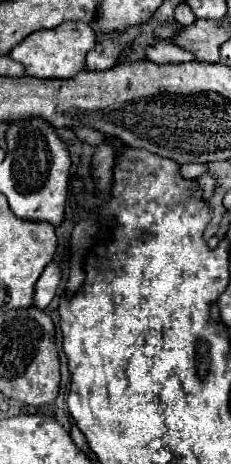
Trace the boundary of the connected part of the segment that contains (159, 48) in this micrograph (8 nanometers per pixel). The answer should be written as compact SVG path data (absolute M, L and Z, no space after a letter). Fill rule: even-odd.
M166 40L154 44L146 52L146 56L152 62L190 62L190 60L194 60L194 56L190 52L186 52L186 50L182 50L182 48L174 46L174 44L170 44Z

